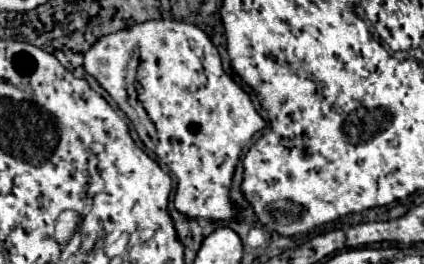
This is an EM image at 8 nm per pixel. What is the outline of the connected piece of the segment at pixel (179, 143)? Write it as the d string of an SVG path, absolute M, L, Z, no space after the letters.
M158 19L158 21L146 21L142 25L134 25L130 29L124 29L122 33L100 37L84 55L86 73L92 75L100 83L100 87L106 89L106 93L126 113L134 111L130 109L128 95L126 95L126 69L132 55L132 47L140 49L138 73L142 75L142 91L138 99L158 131L158 143L154 143L148 137L142 141L158 155L158 159L164 165L168 165L168 169L176 177L178 185L174 207L190 219L198 217L198 219L206 219L208 223L238 219L242 209L230 203L232 177L246 143L254 137L254 133L266 127L266 121L258 115L250 95L228 73L224 73L220 53L212 43L212 39L208 37L208 33L204 33L200 27L190 23Z

